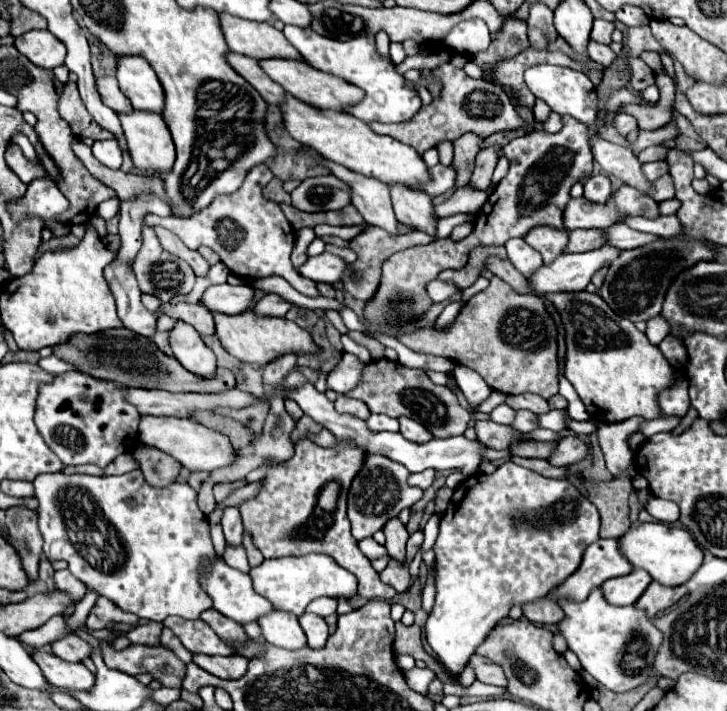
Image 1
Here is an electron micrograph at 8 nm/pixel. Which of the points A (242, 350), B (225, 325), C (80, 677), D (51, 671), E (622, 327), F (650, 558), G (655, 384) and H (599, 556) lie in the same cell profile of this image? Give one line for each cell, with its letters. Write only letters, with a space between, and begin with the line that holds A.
A B
C D
E G
F
H

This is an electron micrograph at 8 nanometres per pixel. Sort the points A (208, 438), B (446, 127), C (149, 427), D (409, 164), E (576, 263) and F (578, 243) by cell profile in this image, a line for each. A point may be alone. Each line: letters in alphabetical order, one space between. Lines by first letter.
A C
B
D
E
F

